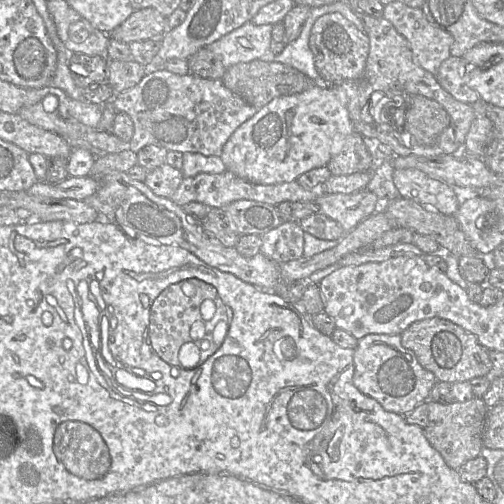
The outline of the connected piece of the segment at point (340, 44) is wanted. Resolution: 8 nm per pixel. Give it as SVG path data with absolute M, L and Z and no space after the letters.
M334 12L315 21L311 29L309 47L322 80L329 85L336 85L345 80L356 80L363 75L370 42L365 32L360 32L342 14Z

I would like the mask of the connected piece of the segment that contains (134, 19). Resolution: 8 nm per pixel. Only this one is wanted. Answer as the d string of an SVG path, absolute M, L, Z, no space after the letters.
M154 8L134 10L112 33L110 38L123 43L162 38L167 32L167 18Z

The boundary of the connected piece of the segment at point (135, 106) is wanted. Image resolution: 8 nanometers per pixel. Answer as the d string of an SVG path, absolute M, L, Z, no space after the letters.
M166 69L147 71L136 86L115 94L112 105L116 112L128 114L133 121L134 134L128 142L128 148L136 154L147 145L157 145L168 151L192 152L219 157L225 143L234 131L259 110L226 88L221 79L204 79L190 72L186 75L177 75Z

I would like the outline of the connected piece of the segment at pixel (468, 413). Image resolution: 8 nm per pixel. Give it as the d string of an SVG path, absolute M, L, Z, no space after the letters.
M472 398L466 402L438 403L426 401L428 423L423 429L430 445L439 452L447 466L458 470L467 461L480 455L488 407L482 399Z

